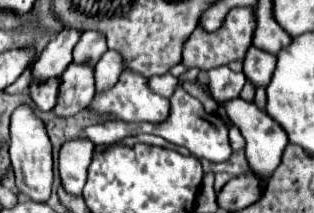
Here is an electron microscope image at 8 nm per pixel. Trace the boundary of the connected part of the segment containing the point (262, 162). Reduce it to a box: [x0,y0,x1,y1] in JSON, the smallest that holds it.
[226,98,288,178]

